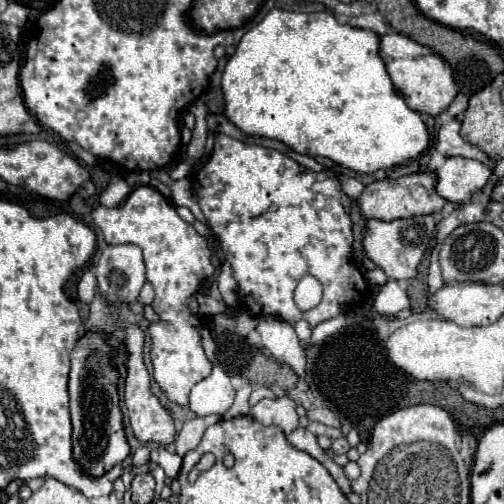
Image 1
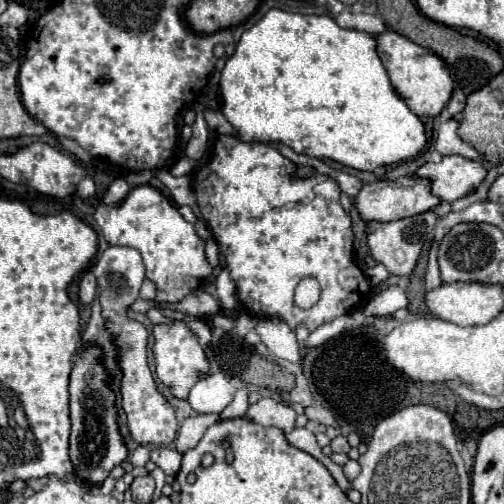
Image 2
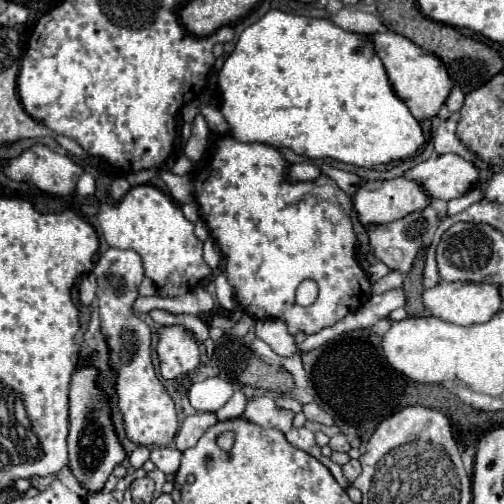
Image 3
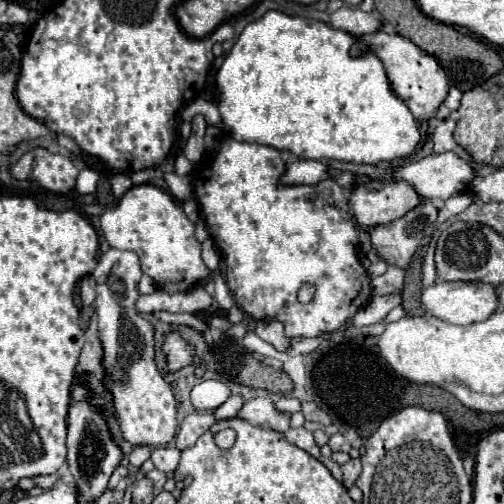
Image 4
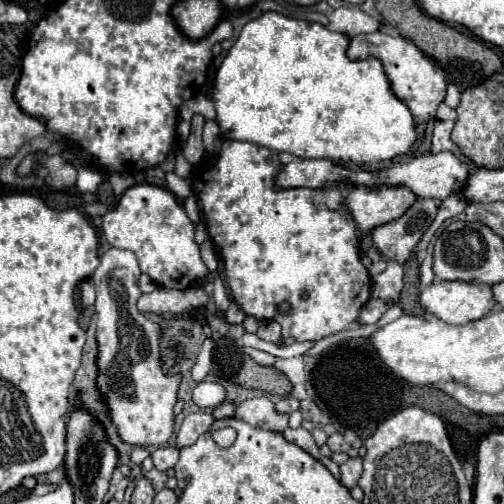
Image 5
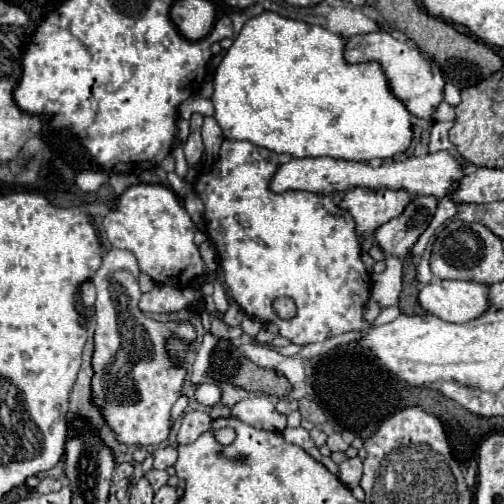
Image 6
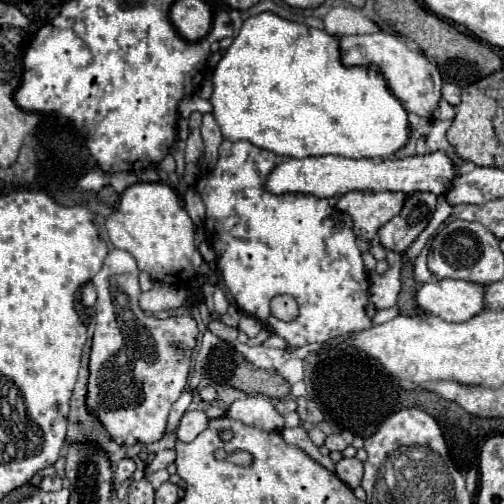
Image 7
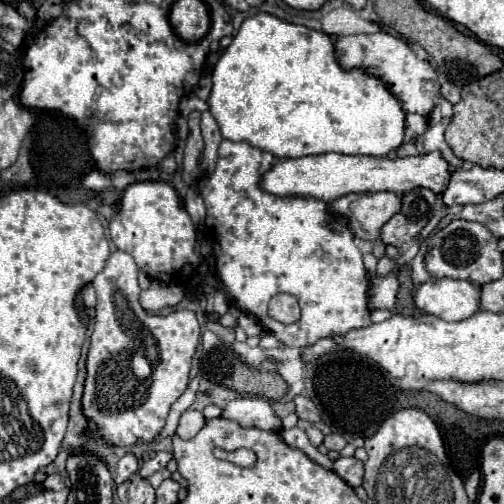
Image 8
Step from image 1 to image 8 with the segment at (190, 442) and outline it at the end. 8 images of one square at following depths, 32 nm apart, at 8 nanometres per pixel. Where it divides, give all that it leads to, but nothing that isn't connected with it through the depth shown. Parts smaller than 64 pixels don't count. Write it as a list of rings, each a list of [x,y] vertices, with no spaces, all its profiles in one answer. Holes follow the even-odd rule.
[[[186,410],[182,416],[180,416],[180,422],[178,422],[178,430],[176,434],[184,440],[190,440],[192,436],[196,436],[196,432],[204,426],[204,416],[202,412],[196,412],[196,410]]]

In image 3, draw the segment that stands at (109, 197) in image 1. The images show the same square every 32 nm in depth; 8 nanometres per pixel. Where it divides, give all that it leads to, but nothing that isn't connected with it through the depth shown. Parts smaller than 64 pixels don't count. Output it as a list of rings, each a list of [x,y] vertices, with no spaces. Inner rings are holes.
[[[116,176],[116,178],[112,180],[110,196],[112,196],[112,200],[120,200],[128,190],[130,190],[130,182],[128,182],[124,176]]]

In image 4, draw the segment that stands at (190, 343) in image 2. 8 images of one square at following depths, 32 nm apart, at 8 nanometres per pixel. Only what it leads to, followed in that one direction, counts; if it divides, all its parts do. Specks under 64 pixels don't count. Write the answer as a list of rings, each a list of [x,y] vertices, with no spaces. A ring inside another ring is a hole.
[[[170,334],[166,338],[164,352],[168,358],[168,370],[170,372],[194,362],[194,348],[190,344],[186,344],[178,334]]]

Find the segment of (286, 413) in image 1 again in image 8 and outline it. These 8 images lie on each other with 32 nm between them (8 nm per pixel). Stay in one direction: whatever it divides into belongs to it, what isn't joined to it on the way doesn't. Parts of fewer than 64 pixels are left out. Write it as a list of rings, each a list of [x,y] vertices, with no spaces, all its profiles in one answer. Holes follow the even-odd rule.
[[[244,396],[238,400],[232,400],[226,404],[226,408],[222,410],[222,418],[238,422],[242,428],[262,428],[262,430],[280,430],[282,428],[282,420],[274,414],[272,404],[266,398],[260,396]]]

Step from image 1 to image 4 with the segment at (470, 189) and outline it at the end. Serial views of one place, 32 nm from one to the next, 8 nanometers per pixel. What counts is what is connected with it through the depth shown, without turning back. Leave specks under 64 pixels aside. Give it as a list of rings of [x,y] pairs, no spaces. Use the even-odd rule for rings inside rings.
[[[454,152],[430,154],[392,172],[394,180],[408,182],[424,200],[448,200],[450,196],[458,196],[468,188],[472,176],[472,166]]]

